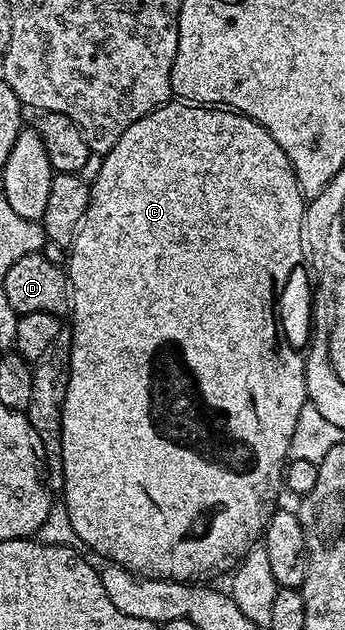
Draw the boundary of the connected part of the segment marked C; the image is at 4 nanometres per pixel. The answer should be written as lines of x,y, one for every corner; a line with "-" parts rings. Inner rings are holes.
168,103
159,109
154,109
149,115
137,119
121,139
102,158
99,165
99,174
95,181
90,182
91,198
89,207
83,216
83,223
75,234
74,241
69,246
69,260
65,265
68,281
71,282
71,307
69,310
69,326
72,331
71,362
68,369
67,394
63,401
63,434
61,435
61,454
64,456
64,481
61,488
62,504
67,507
67,514
73,523
73,531
77,531
80,542
89,545
93,550
107,557
108,562
120,565
130,573
137,573
141,577
152,577
162,581
182,581
184,583
207,583
210,577
219,577
230,574
235,566
242,561
254,545
260,544
262,535
267,530
269,519
277,512
275,505
279,501
279,492
285,489
285,466
289,460
290,439
293,437
297,417
304,404
308,402
305,391
305,367
299,369
301,353
295,357
287,345
283,345
284,336
279,336
279,325
275,325
275,293
279,293
279,285
287,278
287,269
299,261
299,248
304,246
301,239
303,230
303,215
305,212
305,198
303,192
297,187
297,179
285,151
256,121
243,116
242,113
228,111
223,107
204,107
194,103
-
263,165
263,173
255,169

